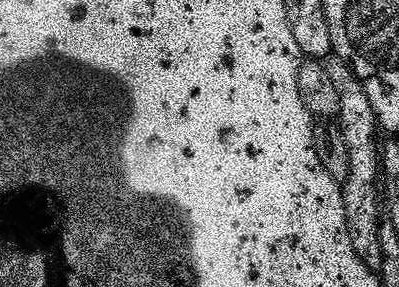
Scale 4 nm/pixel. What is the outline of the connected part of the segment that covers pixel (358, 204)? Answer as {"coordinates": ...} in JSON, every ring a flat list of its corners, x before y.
{"coordinates":[[335,55,329,56,326,64,330,79,334,79,334,91,338,91,338,125,349,149,349,171,340,190,346,207,346,227,350,231,350,243,354,243,354,251,358,251,362,263,376,271,382,263,382,243,378,235,382,220,382,157,378,152,378,141,376,145,376,116,370,99,366,99,366,91,362,91,360,80,352,74,352,68]]}

